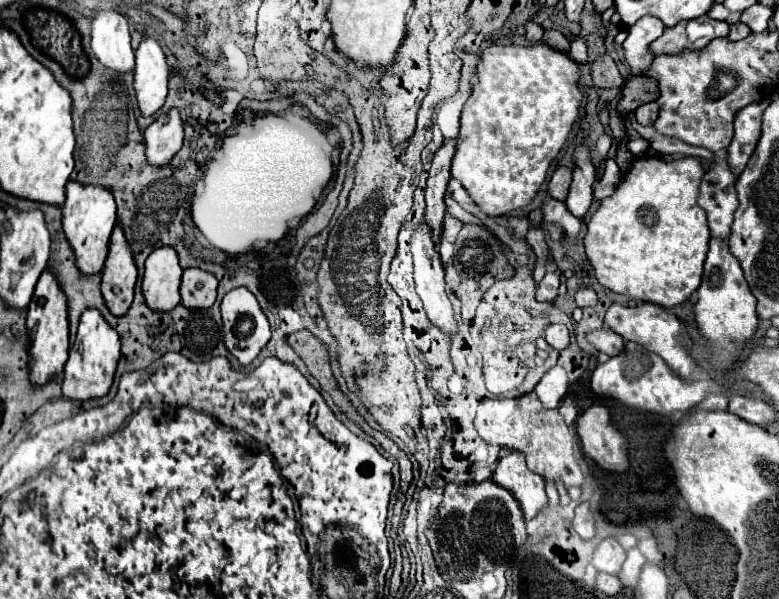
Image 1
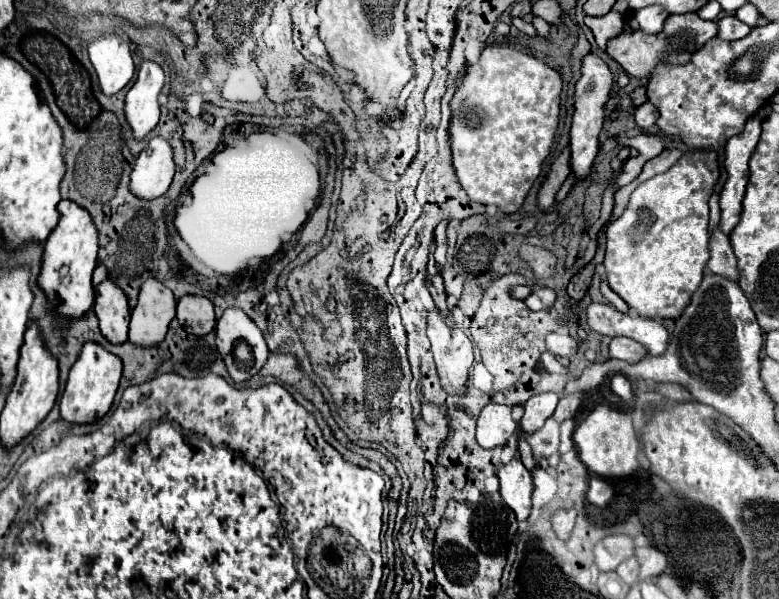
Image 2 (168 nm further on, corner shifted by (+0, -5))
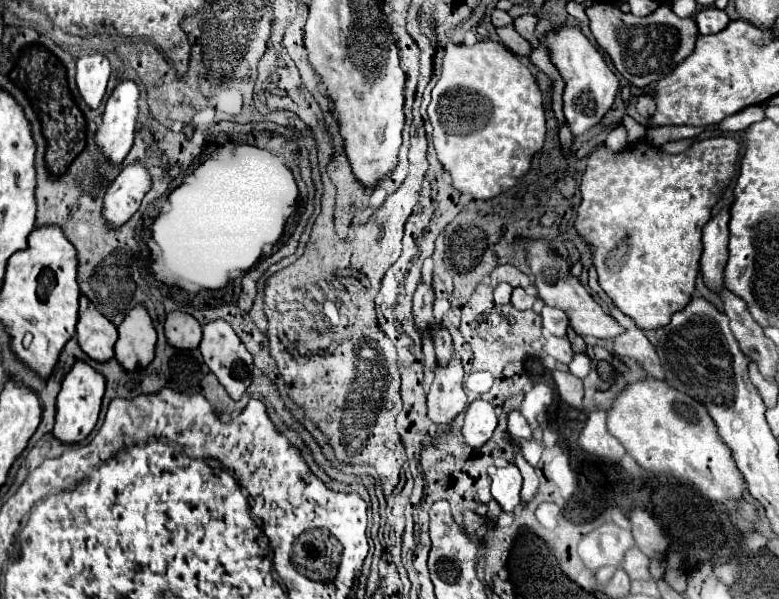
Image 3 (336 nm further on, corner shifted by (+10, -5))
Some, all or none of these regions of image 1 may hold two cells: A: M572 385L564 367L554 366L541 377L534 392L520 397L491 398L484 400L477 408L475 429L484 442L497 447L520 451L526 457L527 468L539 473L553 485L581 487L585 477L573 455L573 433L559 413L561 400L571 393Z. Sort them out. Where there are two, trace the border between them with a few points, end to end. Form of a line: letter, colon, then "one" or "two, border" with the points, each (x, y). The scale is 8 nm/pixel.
A: two, border (534, 391), (537, 398), (547, 408), (557, 408)

